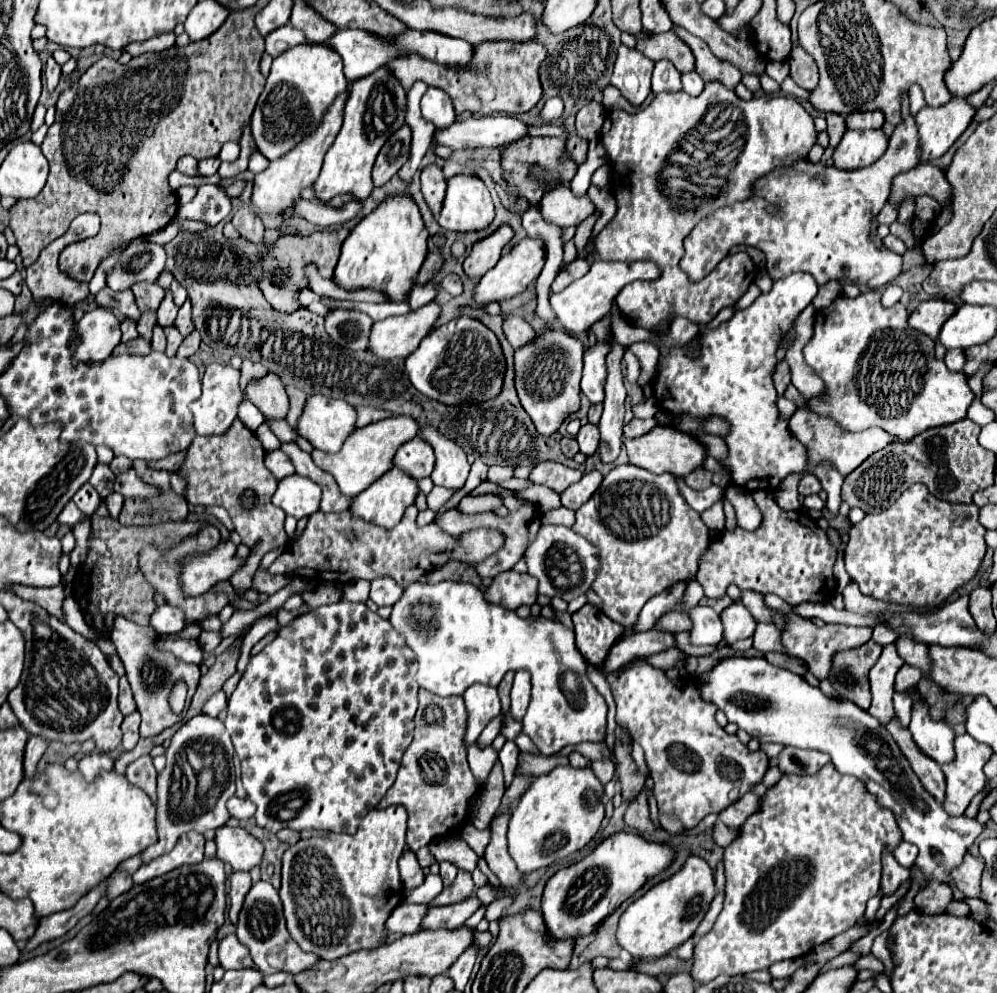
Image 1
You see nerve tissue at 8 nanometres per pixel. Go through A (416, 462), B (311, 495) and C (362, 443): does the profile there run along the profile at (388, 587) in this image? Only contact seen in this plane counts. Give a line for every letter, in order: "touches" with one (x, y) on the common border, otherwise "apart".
A: apart
B: apart
C: apart

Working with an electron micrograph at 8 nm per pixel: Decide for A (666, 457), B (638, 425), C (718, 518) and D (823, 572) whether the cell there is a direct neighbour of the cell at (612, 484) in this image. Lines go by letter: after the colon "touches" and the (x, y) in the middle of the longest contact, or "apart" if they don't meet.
A: touches (651, 471)
B: apart
C: touches (703, 522)
D: touches (700, 558)

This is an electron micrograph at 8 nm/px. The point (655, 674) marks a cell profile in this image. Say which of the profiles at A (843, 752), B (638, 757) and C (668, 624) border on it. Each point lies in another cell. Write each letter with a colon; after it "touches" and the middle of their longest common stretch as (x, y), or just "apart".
A: touches (703, 695)
B: touches (644, 756)
C: apart

